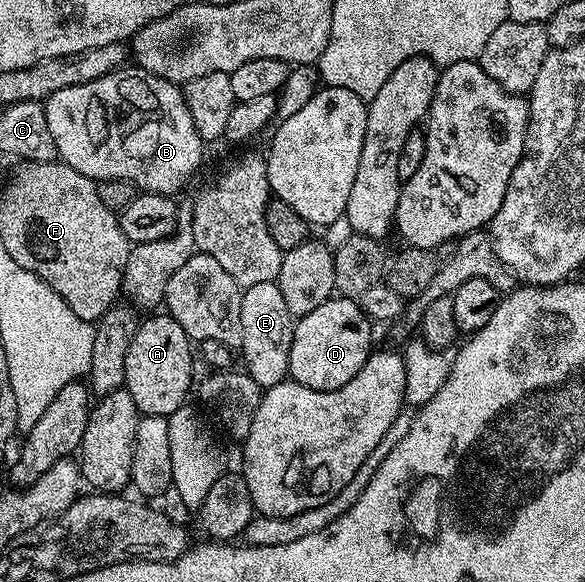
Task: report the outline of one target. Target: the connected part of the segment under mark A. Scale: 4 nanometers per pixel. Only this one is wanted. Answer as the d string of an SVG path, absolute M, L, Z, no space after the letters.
M155 312L144 317L135 329L125 356L125 389L133 396L140 415L157 414L166 416L177 412L187 401L187 393L192 393L191 360L193 342L188 338L185 328L166 312Z

